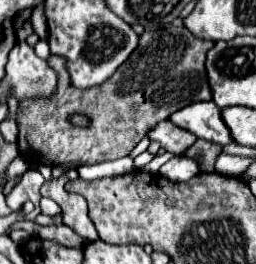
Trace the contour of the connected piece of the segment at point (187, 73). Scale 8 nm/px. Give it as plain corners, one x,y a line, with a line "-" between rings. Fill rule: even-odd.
168,27
158,31
144,31
138,47
130,59
118,67
118,71
102,85
90,89
78,89
70,83
66,59
50,55
48,63
58,73
58,91
52,99
22,101
18,111
18,149
30,165
64,165
64,173
58,179
42,185
43,197
54,199
60,205
64,223
88,241
98,239
94,223
88,217
86,199
67,192
67,171
72,163
100,163
128,155
158,123
168,119
174,111
196,103
210,101
212,91
206,81
206,53
214,47
210,41
196,39
186,27
-
70,113
90,115
88,129
76,129
66,121

